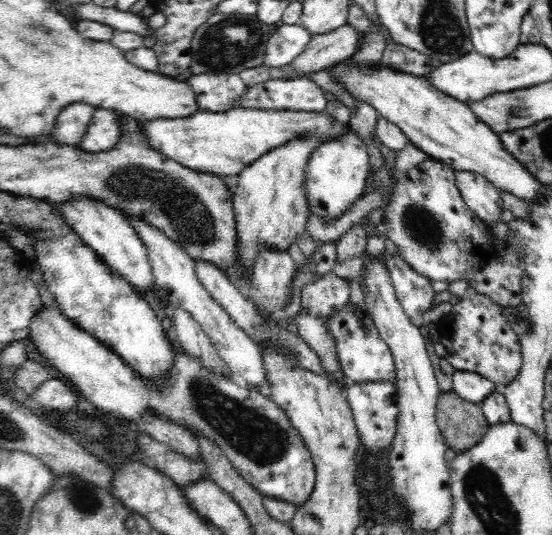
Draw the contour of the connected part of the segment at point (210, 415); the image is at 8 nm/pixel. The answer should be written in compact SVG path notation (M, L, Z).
M44 307L44 311L33 321L30 331L30 338L39 348L39 352L47 358L49 365L57 368L58 372L73 383L71 387L79 393L80 399L88 399L99 411L114 413L123 419L135 421L143 412L157 412L161 416L169 416L173 422L185 426L189 431L193 428L209 437L209 440L229 458L238 474L261 495L297 508L311 497L316 479L313 456L305 446L300 433L292 426L287 414L269 397L261 395L257 389L237 387L233 381L211 376L199 363L179 351L175 342L177 353L173 370L170 371L170 379L161 388L153 388L145 384L137 374L133 374L133 370L123 364L119 356L111 353L107 347L89 336L89 333L80 329L73 321L65 318L58 309Z

